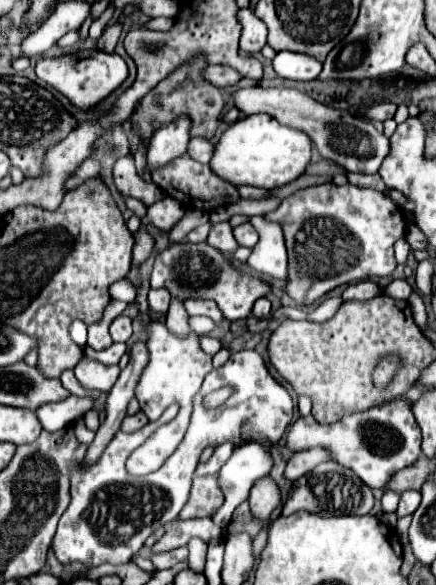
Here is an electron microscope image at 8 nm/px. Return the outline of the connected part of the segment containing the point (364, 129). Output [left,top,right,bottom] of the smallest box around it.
[233,88,389,174]

